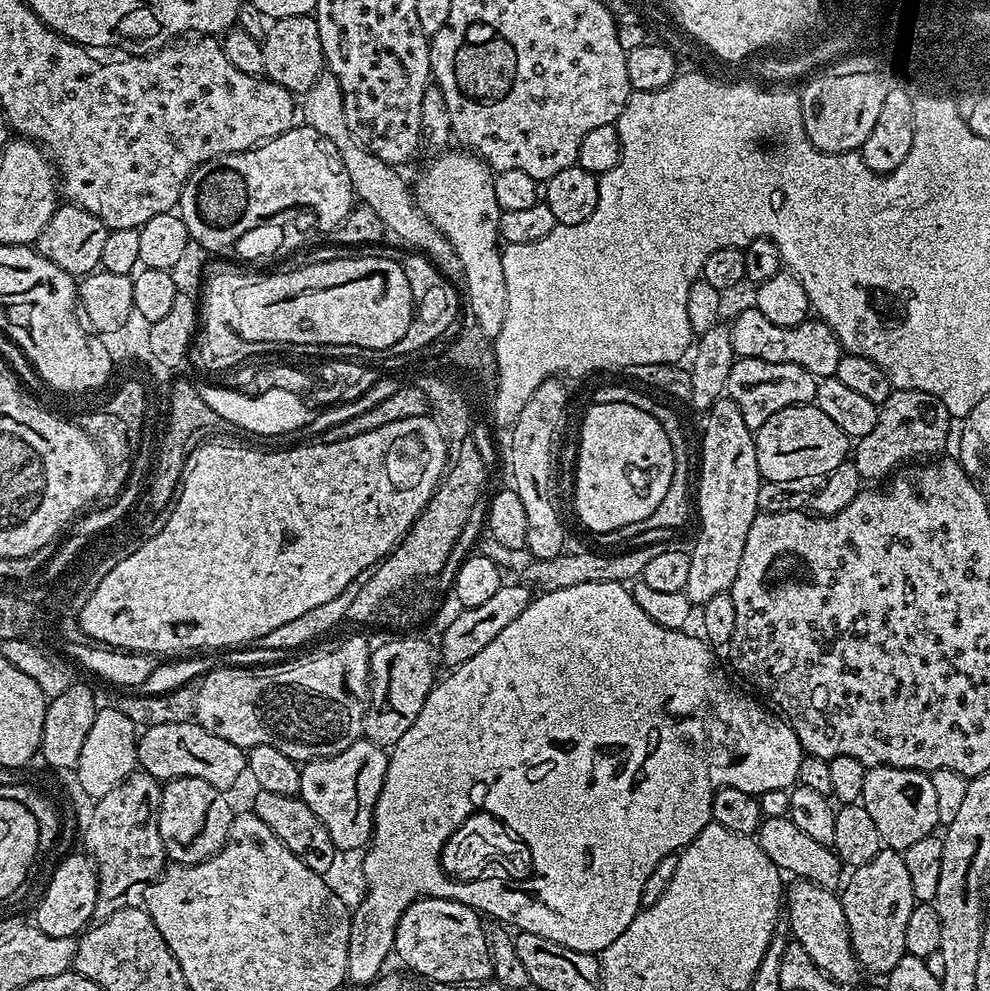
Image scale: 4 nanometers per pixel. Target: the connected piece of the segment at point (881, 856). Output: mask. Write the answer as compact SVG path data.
M887 846L868 859L864 864L857 864L851 869L852 877L843 881L844 892L839 893L840 905L846 916L848 938L852 943L852 953L856 956L857 965L868 972L887 974L892 967L906 955L906 918L910 918L910 910L914 903L910 874L906 871L906 862L899 851Z

